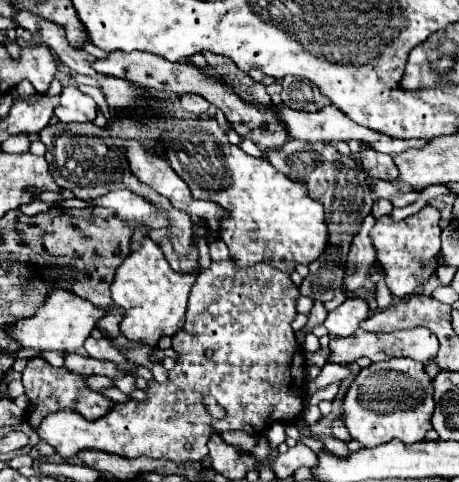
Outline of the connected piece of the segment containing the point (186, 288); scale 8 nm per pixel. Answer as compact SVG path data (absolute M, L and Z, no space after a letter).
M145 238L141 248L137 252L131 252L123 260L111 286L115 304L125 310L121 334L127 336L131 342L155 346L161 336L173 336L175 332L179 332L185 322L185 308L197 274L199 270L193 270L189 274L175 272L165 260L161 248L151 238Z

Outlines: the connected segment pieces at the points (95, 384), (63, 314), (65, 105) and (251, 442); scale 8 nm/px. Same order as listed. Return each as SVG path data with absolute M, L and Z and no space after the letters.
M101 375L87 376L87 378L85 378L85 384L87 384L91 390L98 392L102 392L105 388L114 387L113 380L111 378Z
M57 288L57 290L51 292L51 298L47 298L47 302L35 312L35 316L17 320L15 324L7 326L7 330L25 348L79 352L83 348L83 342L89 338L89 334L97 326L97 320L101 320L105 314L107 314L107 310L93 306L85 298L81 298L81 296L77 296L69 290Z
M67 86L61 92L61 102L55 108L55 116L61 122L93 122L97 118L97 104L91 96L83 94L79 88Z
M227 431L220 434L227 444L243 450L243 452L251 452L258 443L258 436L251 436L241 431Z

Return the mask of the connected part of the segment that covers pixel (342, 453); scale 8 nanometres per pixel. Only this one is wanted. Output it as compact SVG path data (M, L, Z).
M321 438L321 440L327 446L327 450L331 450L331 454L335 454L339 458L345 458L345 456L351 454L351 450L347 448L347 444L341 442L341 440L335 440L335 438Z

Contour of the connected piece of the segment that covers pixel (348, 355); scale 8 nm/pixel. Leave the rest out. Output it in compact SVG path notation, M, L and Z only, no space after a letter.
M411 328L411 330L399 330L399 332L367 332L367 330L357 330L357 334L347 336L347 338L333 338L331 344L331 362L355 362L359 358L369 358L371 362L383 362L383 360L391 360L391 358L411 358L411 360L419 360L419 362L427 362L431 358L435 358L437 350L439 350L439 340L437 336L427 330L427 328Z

